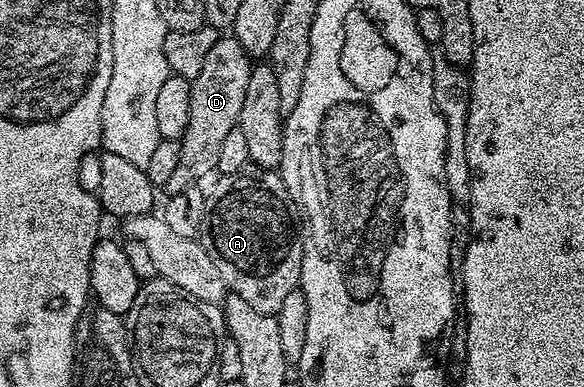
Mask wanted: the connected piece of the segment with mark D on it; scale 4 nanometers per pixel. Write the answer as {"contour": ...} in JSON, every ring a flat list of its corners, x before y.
{"contour":[[218,37,199,76,191,79,191,113,187,116,187,128,179,139,179,165,171,175,171,180,167,180,163,187,166,195,183,192,189,186,198,185,202,181,200,178,208,170,216,171,223,139,227,132,231,132,231,128,238,125,239,112,243,112,243,92,247,92,247,76,251,76,253,67,249,53,237,43,236,38]]}

